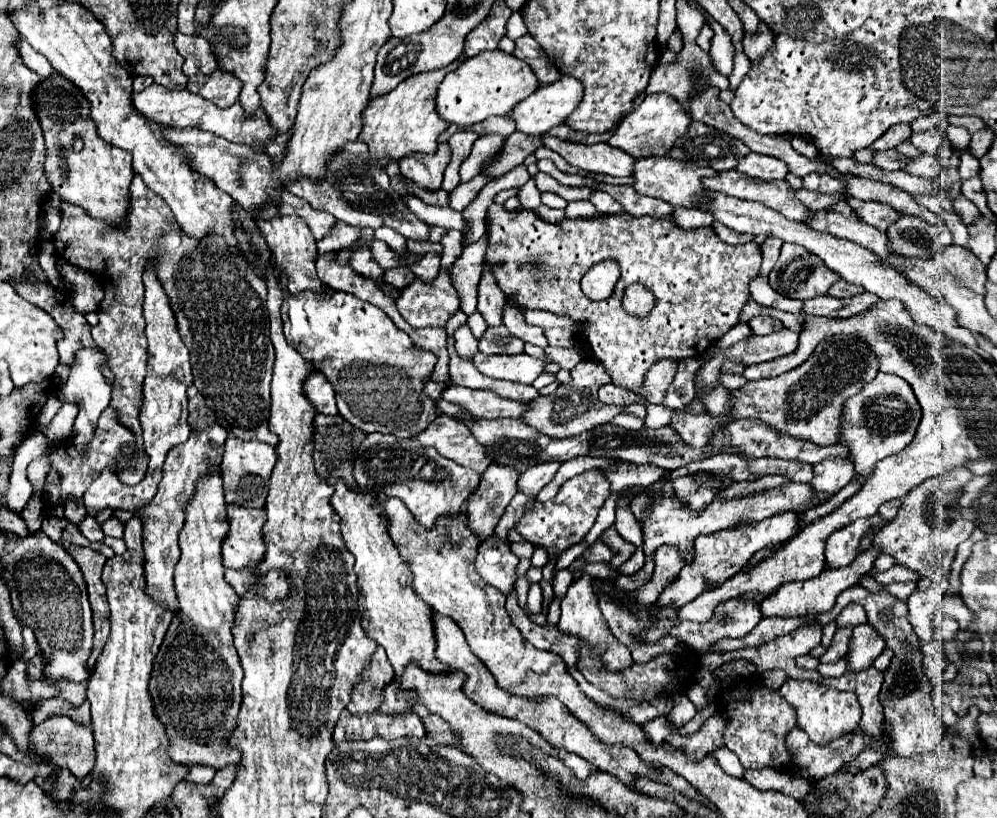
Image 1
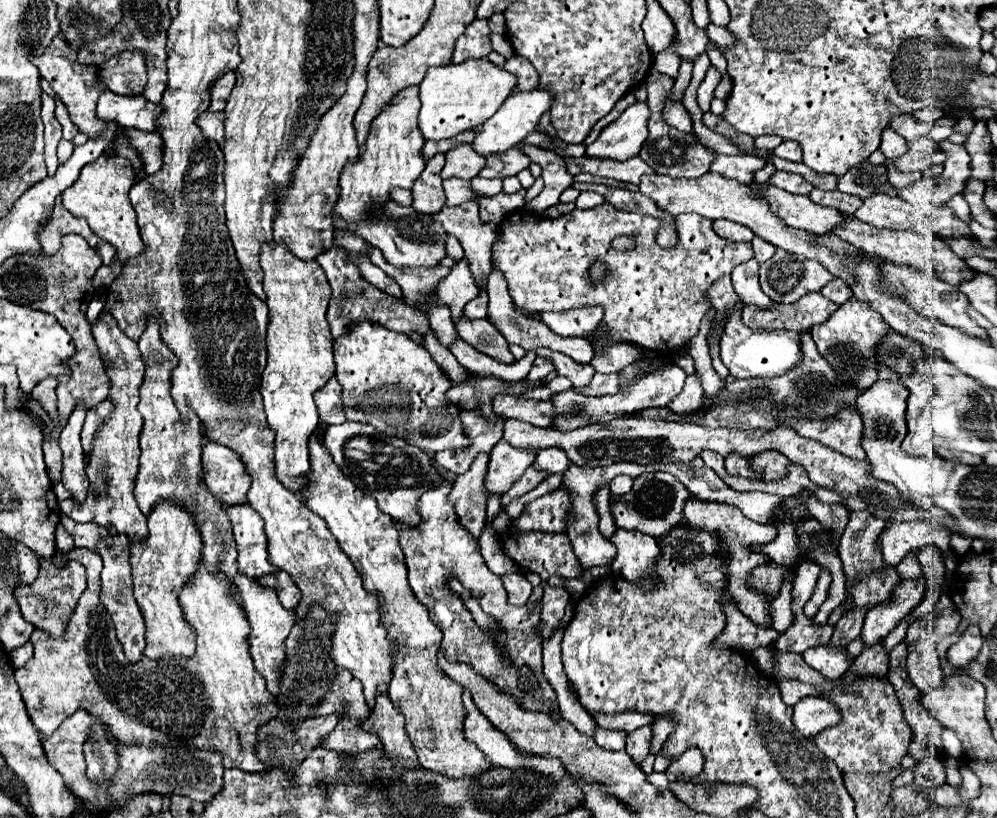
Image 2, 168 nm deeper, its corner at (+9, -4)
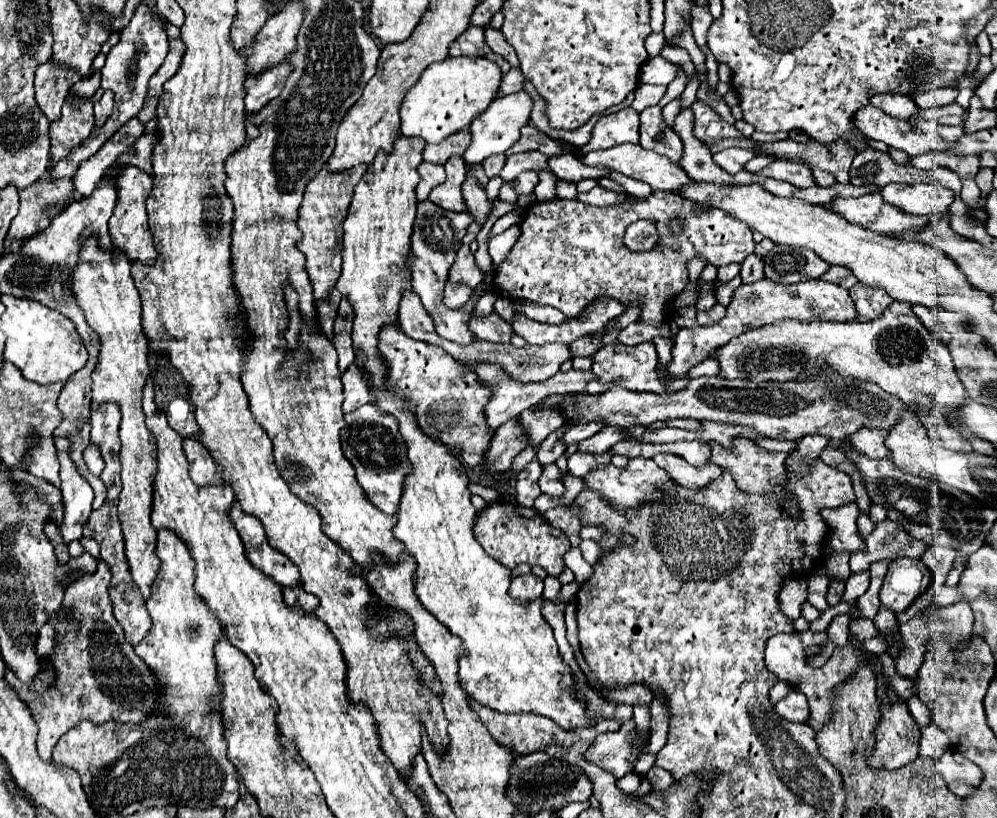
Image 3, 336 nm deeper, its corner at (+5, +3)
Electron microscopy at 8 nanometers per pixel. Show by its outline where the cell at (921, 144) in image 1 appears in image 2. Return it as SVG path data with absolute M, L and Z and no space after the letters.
M910 113L900 115L900 117L892 117L890 127L892 127L898 135L902 135L906 141L912 141L912 139L916 139L916 137L920 137L920 135L930 133L930 125L918 121L918 119L916 119L914 115L910 115Z

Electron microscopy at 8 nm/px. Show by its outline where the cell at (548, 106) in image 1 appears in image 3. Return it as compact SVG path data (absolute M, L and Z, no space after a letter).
M524 90L514 92L514 94L508 94L508 96L498 96L484 114L480 114L478 118L474 118L474 122L470 126L472 144L464 152L464 160L468 164L476 164L476 162L482 162L484 158L488 158L492 154L506 152L520 138L520 128L530 122L532 106L534 106L534 100Z

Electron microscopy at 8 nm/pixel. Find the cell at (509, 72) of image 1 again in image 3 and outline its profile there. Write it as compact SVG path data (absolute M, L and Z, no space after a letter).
M448 56L442 62L430 64L416 86L408 90L400 108L400 130L404 136L418 136L426 142L442 142L446 136L470 128L472 120L482 114L498 96L502 70L488 58Z

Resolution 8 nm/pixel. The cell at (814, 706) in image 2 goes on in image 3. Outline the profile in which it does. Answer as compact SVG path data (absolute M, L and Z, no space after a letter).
M792 690L786 698L782 698L776 704L776 712L792 722L808 722L810 718L810 706L808 698L800 690Z

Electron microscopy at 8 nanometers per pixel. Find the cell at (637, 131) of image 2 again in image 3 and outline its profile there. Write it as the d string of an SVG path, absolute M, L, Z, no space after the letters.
M624 108L614 114L606 114L596 122L592 138L586 146L582 146L581 152L588 154L592 151L606 150L624 142L638 144L638 130L640 118L634 108Z

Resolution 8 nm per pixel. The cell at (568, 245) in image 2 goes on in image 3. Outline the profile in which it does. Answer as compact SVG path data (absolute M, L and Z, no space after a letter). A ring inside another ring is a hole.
M662 190L652 192L648 198L640 200L634 196L626 196L626 202L614 204L614 206L590 206L580 200L576 202L560 202L560 198L554 198L550 202L536 202L524 210L524 218L520 224L520 238L510 250L506 262L496 268L494 276L494 290L506 298L512 300L528 300L536 304L548 304L564 312L566 316L576 316L598 296L616 298L624 304L624 308L632 304L642 306L640 322L644 324L664 324L668 318L668 306L674 296L678 296L686 284L688 284L688 262L692 258L704 258L712 266L732 264L732 262L744 262L748 254L754 252L754 240L750 228L734 218L728 218L724 210L718 208L702 208L694 202L688 202L680 198L678 194L668 194ZM668 216L680 216L684 218L686 226L680 236L672 236L668 232L666 220ZM634 220L650 220L656 224L660 242L648 250L648 252L632 252L626 250L622 244L622 236L628 224Z

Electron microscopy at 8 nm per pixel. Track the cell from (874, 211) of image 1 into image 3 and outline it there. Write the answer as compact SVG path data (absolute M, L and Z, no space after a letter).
M940 182L930 184L888 184L880 190L886 204L914 216L942 216L952 204L952 190L944 188Z

